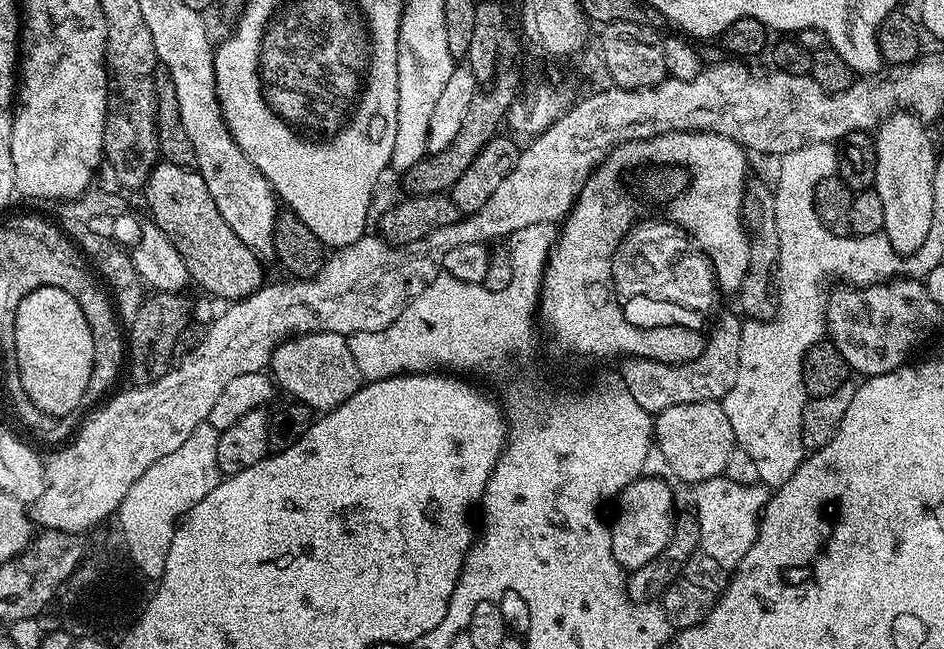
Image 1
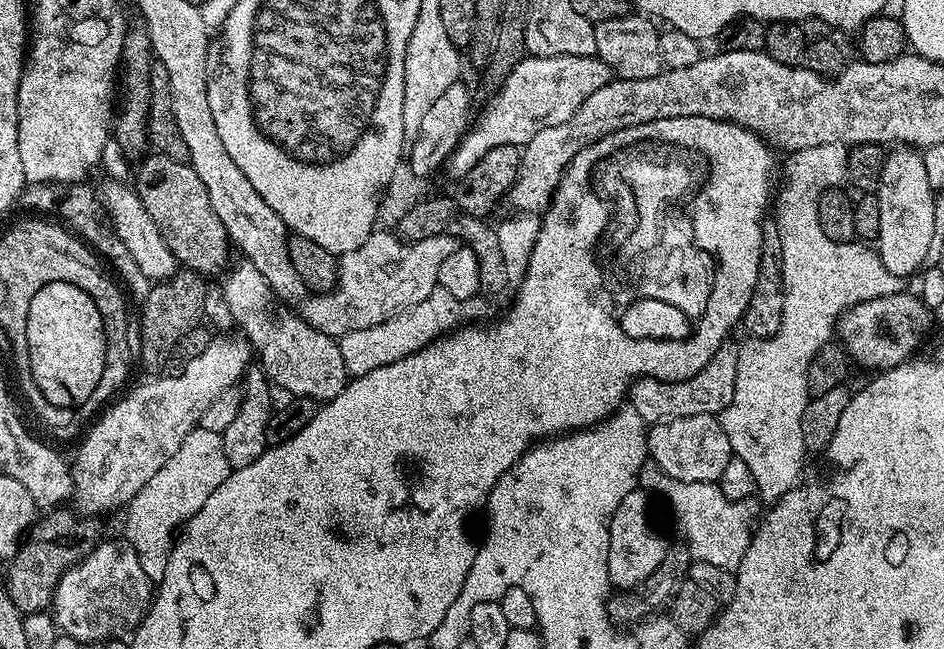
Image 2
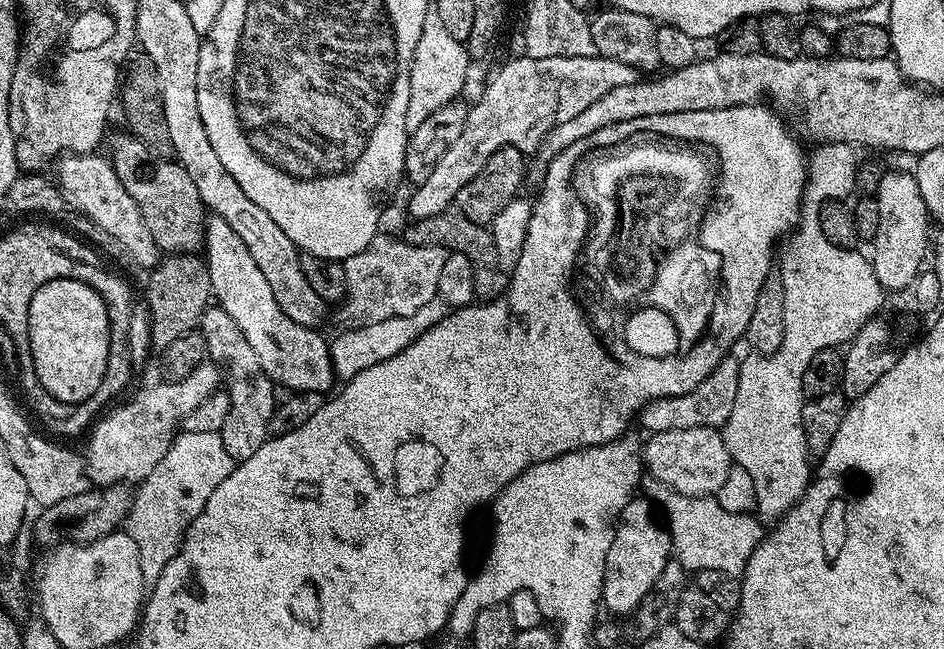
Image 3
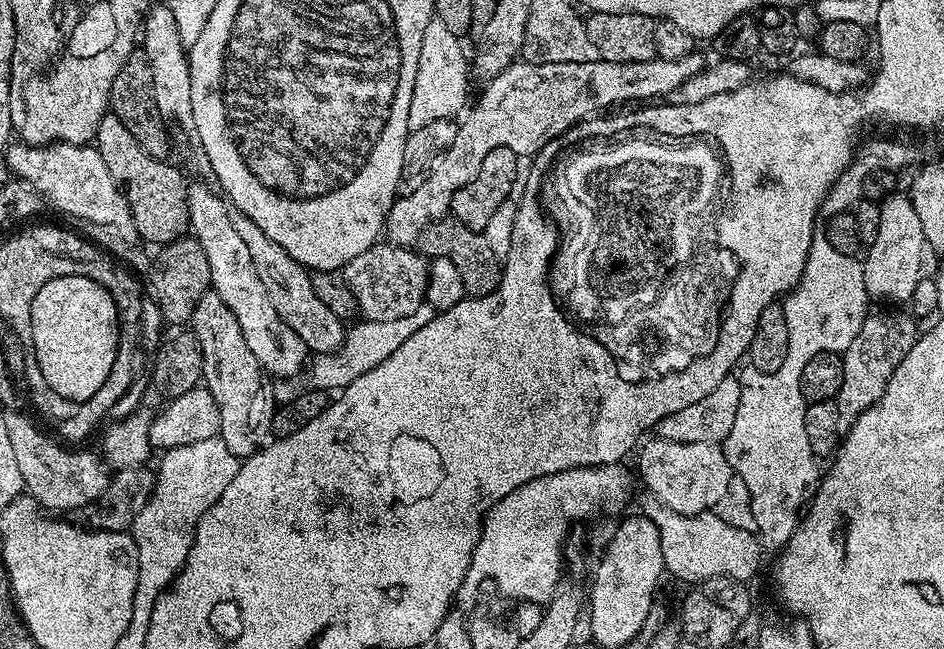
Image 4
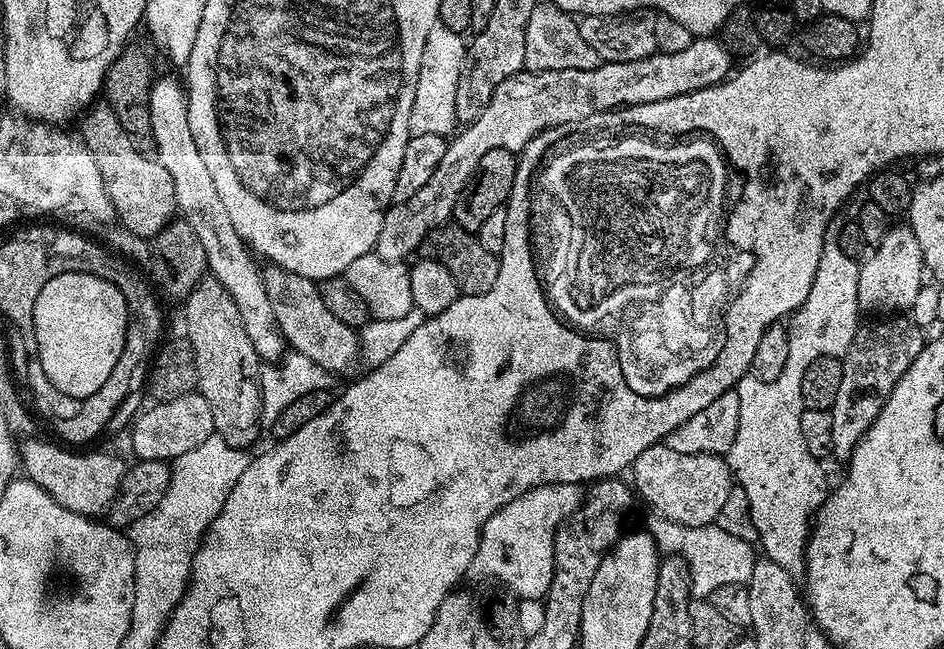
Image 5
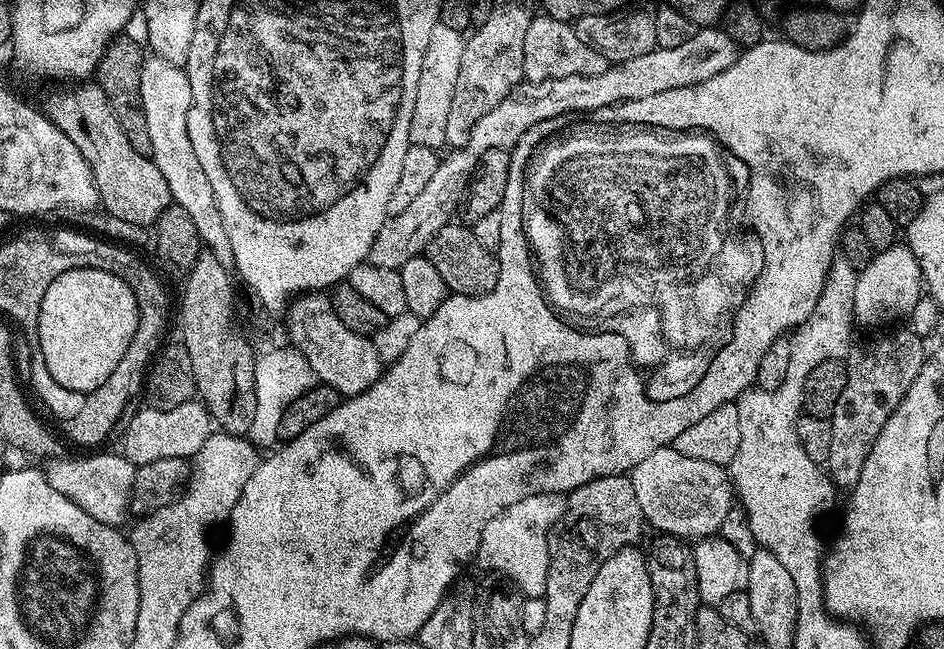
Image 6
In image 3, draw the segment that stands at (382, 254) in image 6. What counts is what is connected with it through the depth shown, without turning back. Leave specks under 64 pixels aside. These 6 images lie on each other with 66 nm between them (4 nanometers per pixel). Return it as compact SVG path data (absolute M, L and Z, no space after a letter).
M518 54L506 61L485 86L480 101L469 107L466 126L462 126L462 134L458 134L454 146L442 154L430 178L411 189L409 217L425 220L449 211L455 205L458 190L486 166L486 158L490 158L494 150L516 148L531 154L562 122L578 118L586 106L598 102L598 98L614 90L614 86L630 86L637 79L636 69L605 56L532 58Z

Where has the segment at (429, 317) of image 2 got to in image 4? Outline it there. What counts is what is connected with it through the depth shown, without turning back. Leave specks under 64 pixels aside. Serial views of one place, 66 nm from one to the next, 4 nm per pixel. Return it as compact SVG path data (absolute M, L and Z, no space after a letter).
M425 302L418 306L418 310L414 310L414 314L406 314L406 318L394 318L390 322L361 319L359 322L353 323L345 331L344 341L339 350L311 357L306 368L307 387L312 390L333 390L332 388L343 390L346 386L350 386L350 382L354 382L354 378L366 374L366 370L374 370L374 366L378 366L378 362L390 358L390 354L394 354L394 350L398 350L398 346L402 346L402 342L406 342L406 338L410 338L410 334L422 330L422 326L426 326L426 322L430 322L433 314L434 309Z

